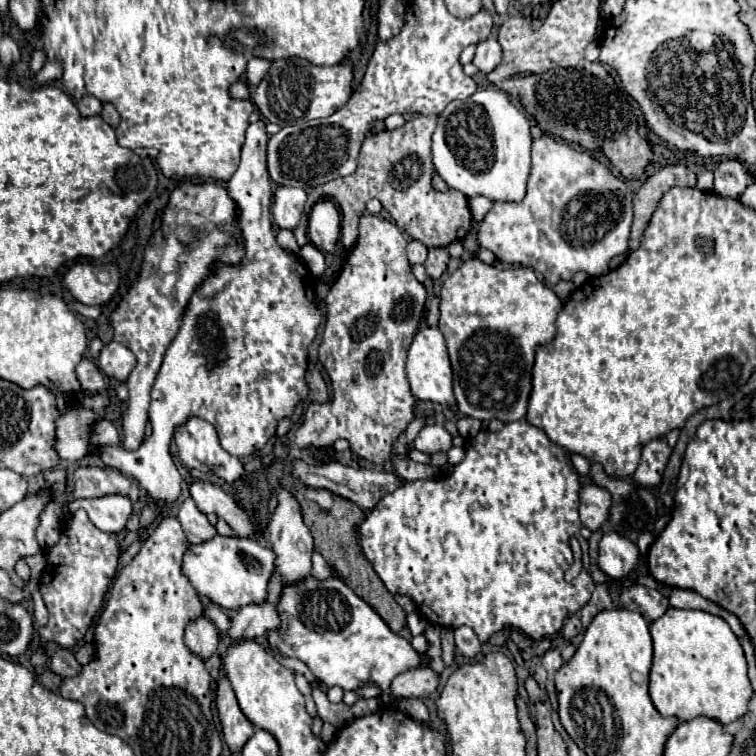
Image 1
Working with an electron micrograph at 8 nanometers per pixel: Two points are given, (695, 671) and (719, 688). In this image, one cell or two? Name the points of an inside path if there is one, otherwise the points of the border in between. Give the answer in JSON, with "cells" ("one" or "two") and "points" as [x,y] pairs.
{"cells":"one","points":[[707,679]]}

